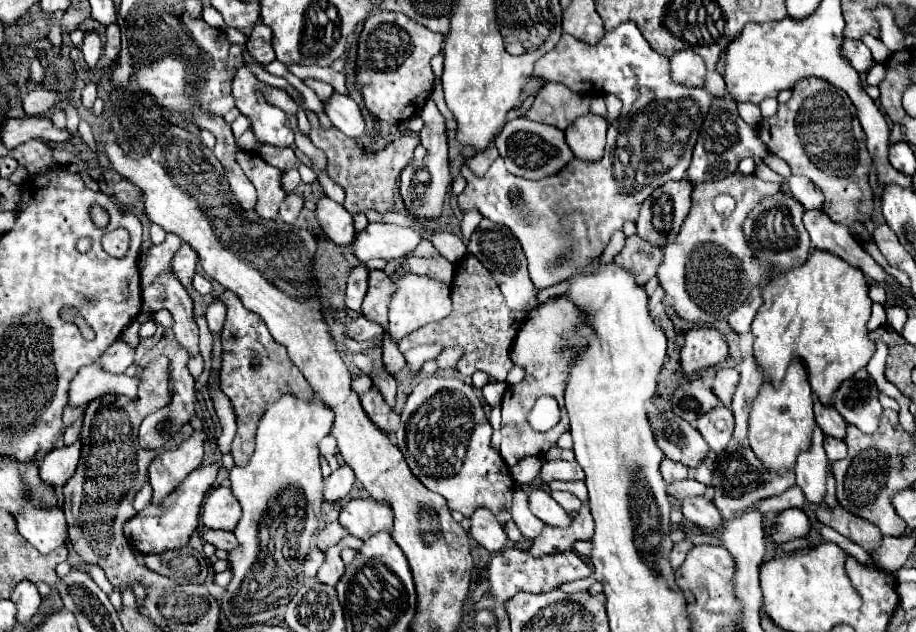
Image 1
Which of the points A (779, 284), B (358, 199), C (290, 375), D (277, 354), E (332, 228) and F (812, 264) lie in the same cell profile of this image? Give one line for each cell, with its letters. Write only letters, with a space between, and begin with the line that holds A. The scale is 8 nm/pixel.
A F
B
C D
E

